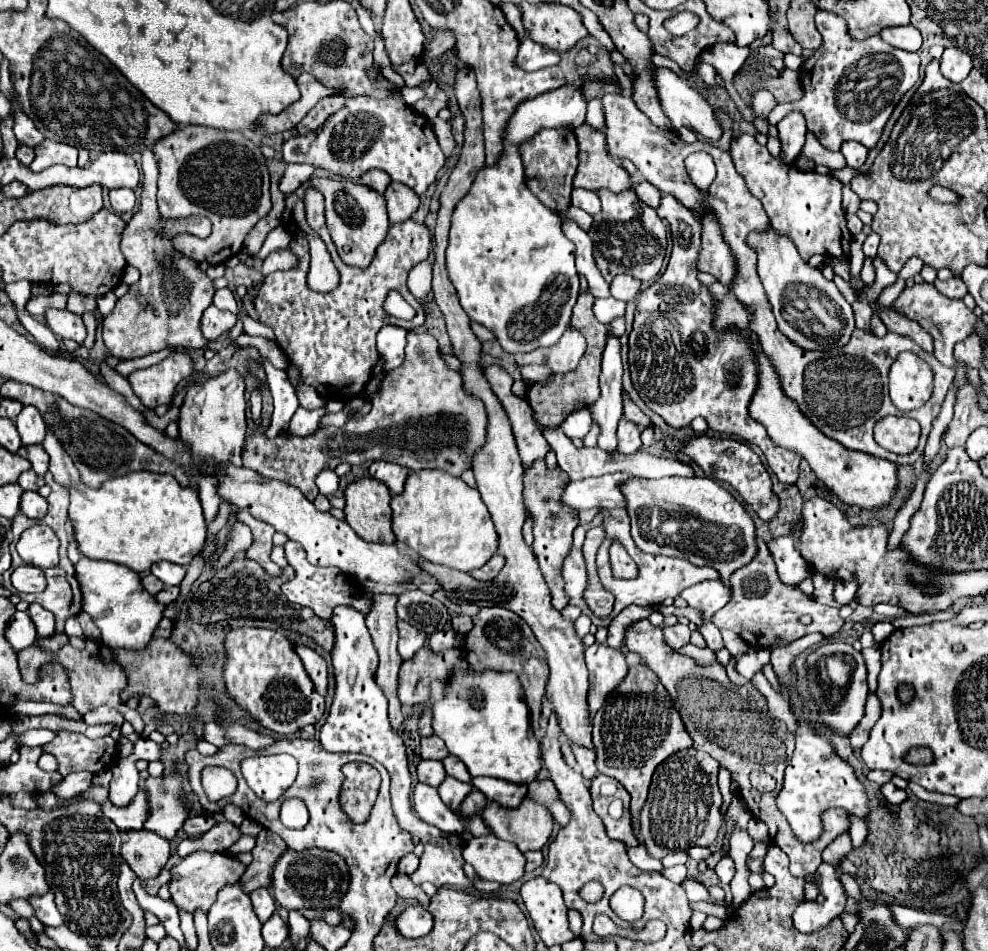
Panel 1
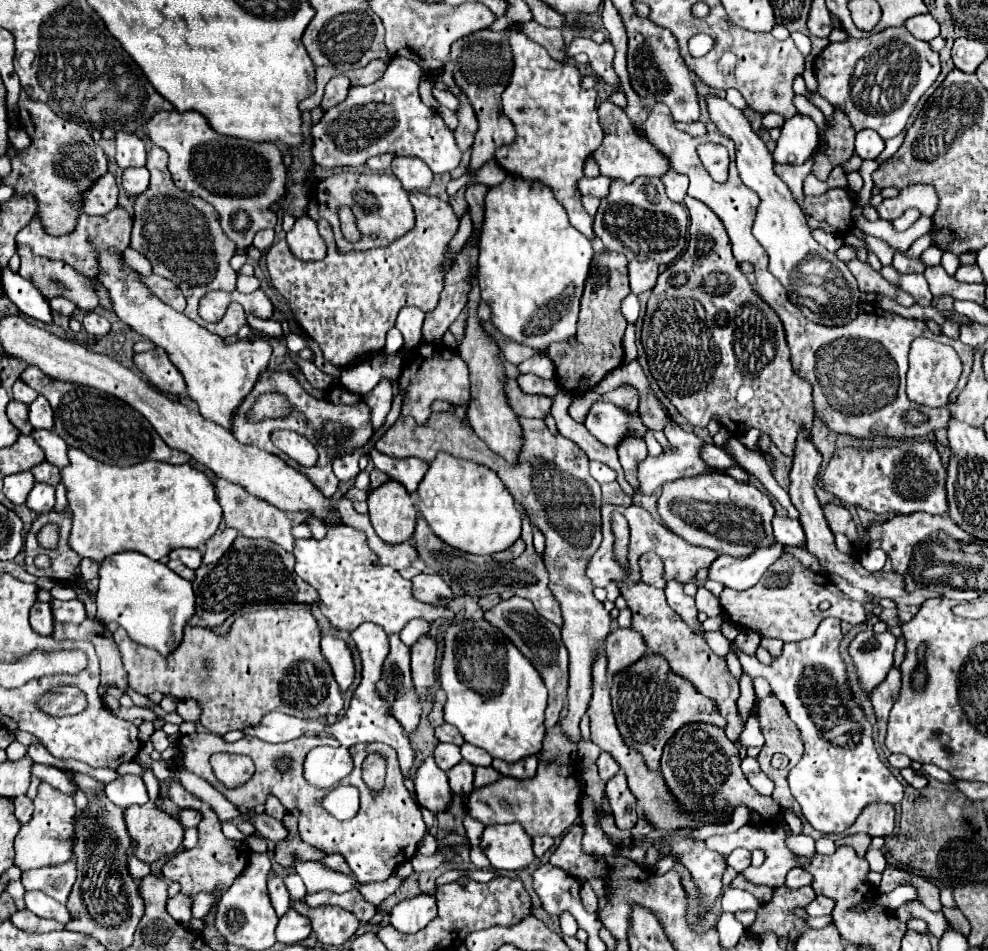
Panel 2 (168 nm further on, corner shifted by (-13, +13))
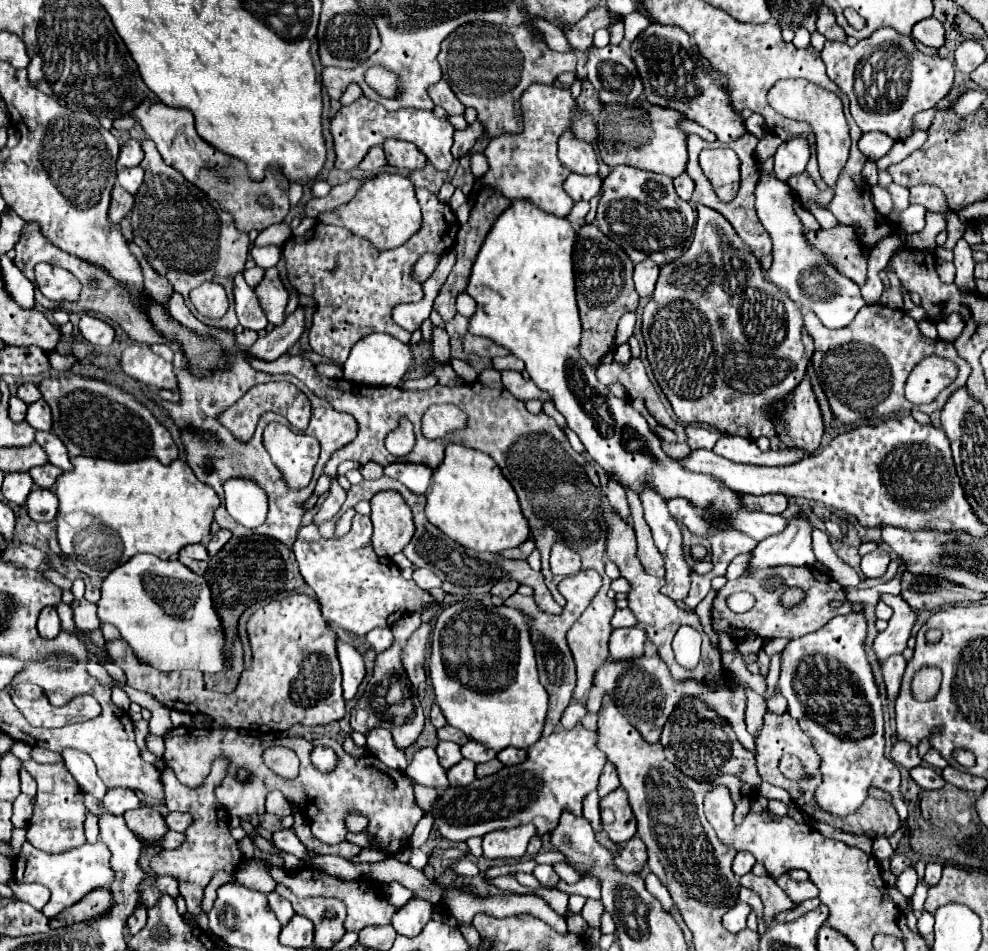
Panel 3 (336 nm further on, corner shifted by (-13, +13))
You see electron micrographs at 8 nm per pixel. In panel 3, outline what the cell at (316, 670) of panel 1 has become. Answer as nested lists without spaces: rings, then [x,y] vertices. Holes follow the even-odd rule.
[[[338,642],[338,658],[342,664],[342,676],[344,676],[342,678],[344,700],[352,700],[366,676],[366,666],[362,656],[356,652],[356,648],[344,642]]]

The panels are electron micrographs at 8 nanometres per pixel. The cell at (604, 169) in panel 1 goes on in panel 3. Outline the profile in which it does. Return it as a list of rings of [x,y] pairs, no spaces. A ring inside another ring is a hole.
[[[636,100],[632,102],[632,108],[624,104],[610,104],[602,110],[600,124],[598,124],[600,154],[604,162],[612,168],[618,164],[628,164],[640,170],[650,170],[676,178],[682,172],[686,172],[686,162],[688,162],[688,154],[686,154],[688,132],[680,128],[682,120],[686,120],[682,112],[654,106],[648,100]],[[638,138],[648,138],[648,144],[644,148],[630,148],[628,142],[642,142]]]

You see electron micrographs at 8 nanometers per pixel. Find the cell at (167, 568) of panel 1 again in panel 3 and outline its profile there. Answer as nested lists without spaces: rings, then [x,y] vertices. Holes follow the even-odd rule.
[[[188,544],[182,548],[182,554],[190,556],[194,560],[208,560],[208,552],[206,552],[204,544]]]

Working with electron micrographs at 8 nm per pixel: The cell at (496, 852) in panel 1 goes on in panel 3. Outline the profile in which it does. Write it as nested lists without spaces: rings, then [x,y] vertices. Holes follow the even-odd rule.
[[[532,824],[490,832],[488,836],[484,836],[484,842],[482,842],[484,856],[520,860],[526,854],[526,846],[532,836],[536,836],[536,828]]]

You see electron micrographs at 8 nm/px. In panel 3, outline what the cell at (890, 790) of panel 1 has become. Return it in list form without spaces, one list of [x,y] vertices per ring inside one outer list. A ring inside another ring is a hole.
[[[916,766],[910,770],[910,774],[916,780],[916,784],[926,788],[926,790],[938,790],[946,784],[944,778],[932,766]]]

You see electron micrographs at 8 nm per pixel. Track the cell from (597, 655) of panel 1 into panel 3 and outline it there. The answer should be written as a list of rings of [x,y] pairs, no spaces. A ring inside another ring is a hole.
[[[616,628],[610,636],[610,656],[616,660],[630,660],[644,654],[646,632],[642,628]]]

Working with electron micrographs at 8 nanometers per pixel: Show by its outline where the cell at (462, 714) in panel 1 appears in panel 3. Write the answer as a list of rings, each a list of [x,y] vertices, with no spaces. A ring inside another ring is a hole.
[[[476,600],[454,602],[446,606],[434,628],[428,658],[428,676],[436,694],[436,704],[442,708],[450,726],[462,730],[468,738],[498,752],[498,760],[508,764],[520,764],[526,760],[526,750],[540,736],[548,710],[548,692],[538,680],[536,648],[530,638],[530,616],[510,606],[484,606]]]

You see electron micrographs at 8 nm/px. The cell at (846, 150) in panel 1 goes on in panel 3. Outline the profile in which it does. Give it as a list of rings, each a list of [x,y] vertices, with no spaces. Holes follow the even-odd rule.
[[[870,132],[870,134],[862,134],[858,148],[868,160],[880,160],[884,154],[888,154],[888,150],[894,146],[894,142],[896,140],[892,140],[890,136],[882,134],[882,132]]]

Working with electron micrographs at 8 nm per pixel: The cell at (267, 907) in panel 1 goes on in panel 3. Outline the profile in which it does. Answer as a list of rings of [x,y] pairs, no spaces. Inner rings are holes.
[[[270,892],[270,894],[268,894],[268,902],[270,902],[272,912],[274,912],[274,914],[276,914],[276,918],[280,920],[280,924],[282,924],[282,926],[286,926],[286,924],[290,922],[290,918],[294,916],[294,908],[292,908],[292,904],[290,904],[288,900],[284,900],[284,898],[276,896],[274,892]]]

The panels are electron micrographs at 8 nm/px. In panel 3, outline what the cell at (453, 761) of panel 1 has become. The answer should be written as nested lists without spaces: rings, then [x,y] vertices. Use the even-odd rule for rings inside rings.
[[[468,740],[464,746],[462,746],[462,756],[472,760],[472,762],[488,762],[492,758],[496,758],[496,752],[492,752],[490,748],[474,742],[474,740]]]

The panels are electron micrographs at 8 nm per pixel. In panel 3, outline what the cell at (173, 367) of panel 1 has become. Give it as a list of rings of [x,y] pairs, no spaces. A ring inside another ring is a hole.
[[[132,344],[122,352],[120,366],[124,374],[130,378],[154,386],[154,388],[166,388],[166,390],[176,390],[176,376],[172,370],[172,364],[162,360],[158,354],[150,350],[146,344]]]

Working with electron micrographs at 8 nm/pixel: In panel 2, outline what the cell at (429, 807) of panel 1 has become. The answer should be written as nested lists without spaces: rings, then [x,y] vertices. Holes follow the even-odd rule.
[[[428,758],[414,774],[414,786],[418,794],[418,802],[430,812],[446,812],[452,802],[452,788],[448,784],[448,776],[440,770],[434,758]],[[432,762],[432,768],[430,768]]]

